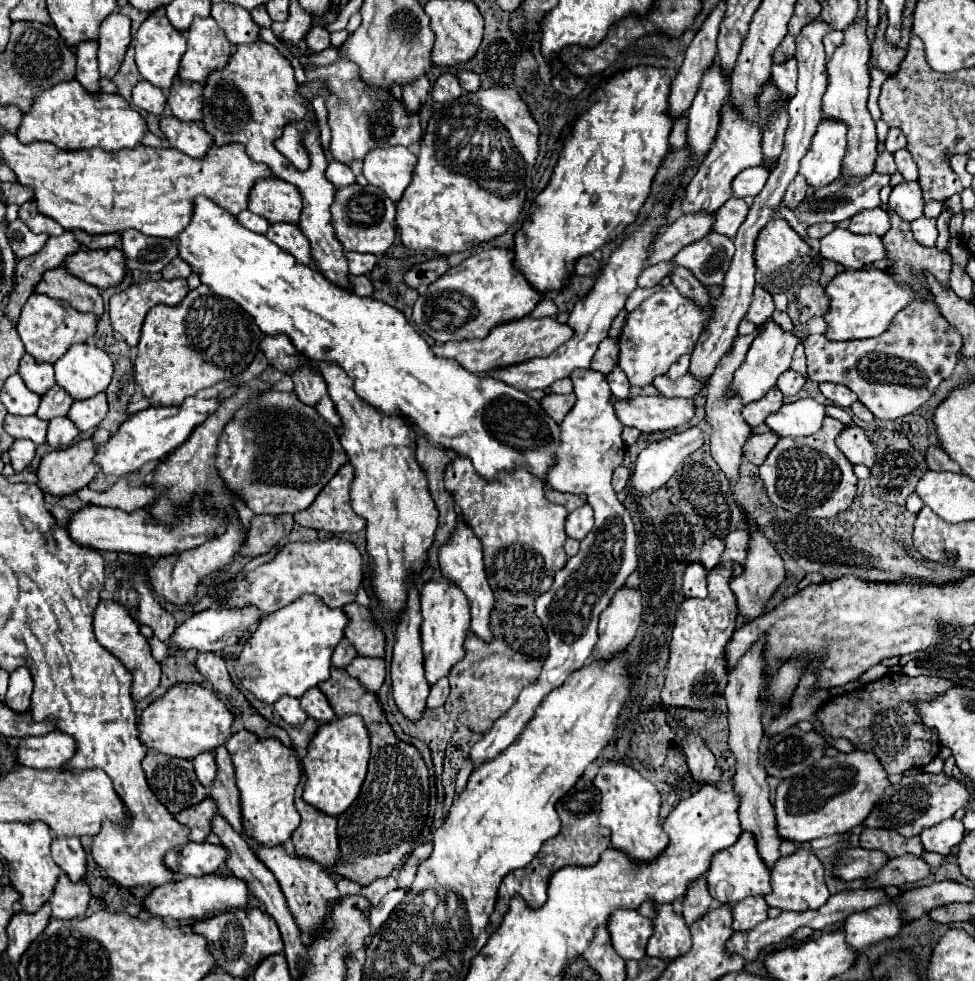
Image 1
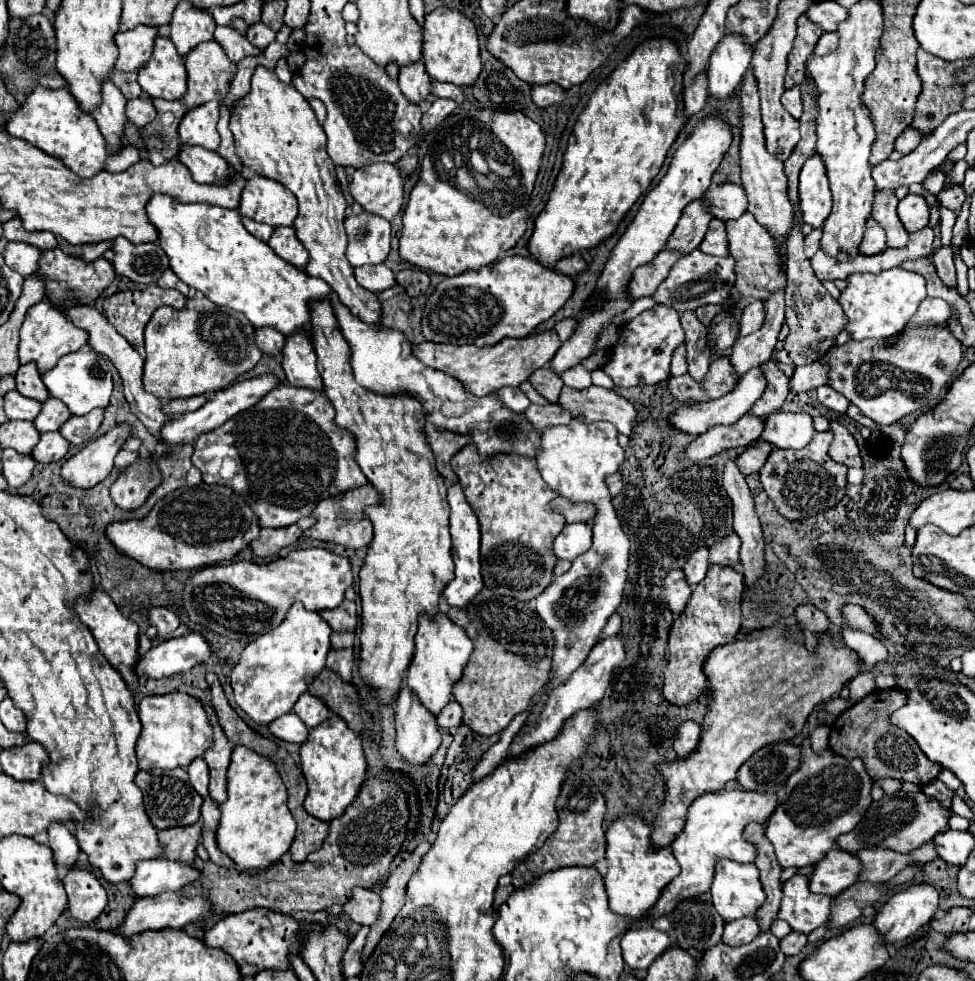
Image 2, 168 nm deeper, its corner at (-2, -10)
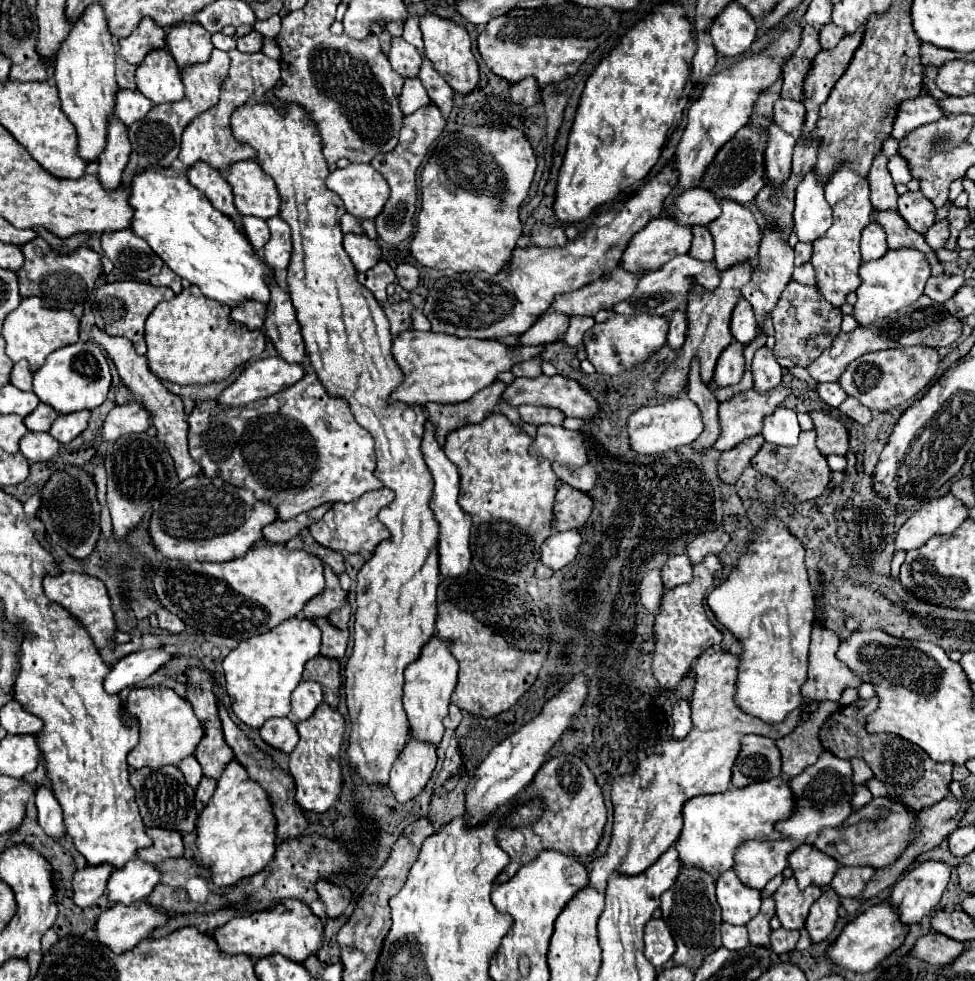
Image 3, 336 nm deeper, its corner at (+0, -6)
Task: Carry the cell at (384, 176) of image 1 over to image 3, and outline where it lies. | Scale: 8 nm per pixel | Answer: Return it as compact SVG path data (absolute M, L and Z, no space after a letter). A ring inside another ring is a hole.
M348 165L336 169L326 179L332 189L344 201L344 207L354 217L376 217L388 201L388 183L372 165Z

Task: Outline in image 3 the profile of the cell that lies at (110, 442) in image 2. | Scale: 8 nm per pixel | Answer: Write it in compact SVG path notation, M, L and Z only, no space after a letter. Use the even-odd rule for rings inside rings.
M136 401L120 405L120 407L114 407L108 413L106 421L104 421L102 439L114 443L122 435L144 433L150 427L148 419L150 419L148 411L140 403L136 403Z

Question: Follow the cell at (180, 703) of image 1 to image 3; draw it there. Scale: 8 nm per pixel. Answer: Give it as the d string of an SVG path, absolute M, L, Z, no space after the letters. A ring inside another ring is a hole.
M138 687L130 689L124 697L124 709L130 715L136 715L140 721L140 741L128 755L128 765L132 769L142 767L160 767L160 765L178 765L184 773L184 779L190 787L196 787L202 781L202 767L192 755L204 737L202 723L196 719L192 705L176 695L174 689L168 687ZM190 755L190 757L188 757ZM184 759L184 761L182 761Z

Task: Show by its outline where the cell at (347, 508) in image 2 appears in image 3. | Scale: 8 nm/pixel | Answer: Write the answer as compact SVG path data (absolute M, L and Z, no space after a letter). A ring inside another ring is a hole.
M382 487L382 489L376 489L376 491L368 491L364 493L360 499L356 501L350 501L350 503L334 503L334 507L324 515L322 521L314 523L310 529L310 535L324 547L330 547L334 551L340 551L340 553L372 553L374 547L388 539L388 531L386 527L378 521L378 511L382 507L386 507L390 501L394 499L392 491Z

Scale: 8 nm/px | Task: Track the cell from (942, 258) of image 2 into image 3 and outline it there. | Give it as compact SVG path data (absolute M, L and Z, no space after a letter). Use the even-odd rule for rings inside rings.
M944 219L944 221L938 221L938 223L934 223L928 231L926 231L926 243L934 249L934 251L938 251L938 249L944 249L946 247L946 241L948 241L948 221Z

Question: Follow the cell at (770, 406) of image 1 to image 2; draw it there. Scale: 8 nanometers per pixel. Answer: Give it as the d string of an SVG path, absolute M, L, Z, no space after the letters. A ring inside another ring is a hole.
M772 359L762 363L760 371L764 373L768 385L766 385L764 395L754 403L752 413L758 415L758 417L768 417L770 413L774 413L774 411L778 411L782 407L782 403L784 403L784 399L788 395L788 389L790 389L788 387L790 379L778 369L776 361L772 361Z

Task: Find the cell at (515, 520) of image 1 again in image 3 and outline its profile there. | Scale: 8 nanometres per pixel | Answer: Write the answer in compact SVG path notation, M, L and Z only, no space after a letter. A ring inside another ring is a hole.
M492 413L482 423L466 425L452 431L446 437L444 453L456 463L460 473L460 499L458 503L466 513L472 515L472 565L480 575L490 575L504 583L518 585L520 581L530 581L536 571L536 563L540 561L540 547L544 539L552 535L552 507L556 497L556 473L552 471L548 461L534 459L528 453L532 439L514 423L510 423L504 415Z

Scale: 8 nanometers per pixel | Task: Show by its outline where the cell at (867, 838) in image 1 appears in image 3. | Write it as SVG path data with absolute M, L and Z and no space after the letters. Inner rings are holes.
M840 867L832 879L832 887L840 897L858 897L874 875L874 867Z

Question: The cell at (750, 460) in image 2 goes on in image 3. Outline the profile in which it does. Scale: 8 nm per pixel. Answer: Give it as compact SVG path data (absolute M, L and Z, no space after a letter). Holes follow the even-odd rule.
M754 435L742 443L738 443L734 449L724 451L720 457L720 465L718 465L718 475L724 483L736 483L742 475L742 471L750 465L752 457L756 455L756 451L760 451L760 447L764 445L764 437L762 435Z

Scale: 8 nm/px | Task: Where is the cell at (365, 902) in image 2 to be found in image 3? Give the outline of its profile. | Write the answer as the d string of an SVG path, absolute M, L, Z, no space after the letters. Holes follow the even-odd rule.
M328 881L316 883L316 891L320 893L320 899L326 903L326 915L328 917L340 917L352 903L352 891L348 887L338 887Z

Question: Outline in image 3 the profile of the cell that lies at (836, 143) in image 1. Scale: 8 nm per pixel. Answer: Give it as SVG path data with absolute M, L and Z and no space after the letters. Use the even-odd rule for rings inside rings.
M808 173L796 191L794 231L798 241L814 241L822 237L830 225L832 209L824 199L824 187L814 173Z

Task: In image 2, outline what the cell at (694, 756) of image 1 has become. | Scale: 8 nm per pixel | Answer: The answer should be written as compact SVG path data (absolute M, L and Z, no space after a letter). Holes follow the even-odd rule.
M684 721L676 729L674 737L676 755L690 755L690 751L694 751L694 747L698 745L698 739L700 739L700 725L694 721Z

